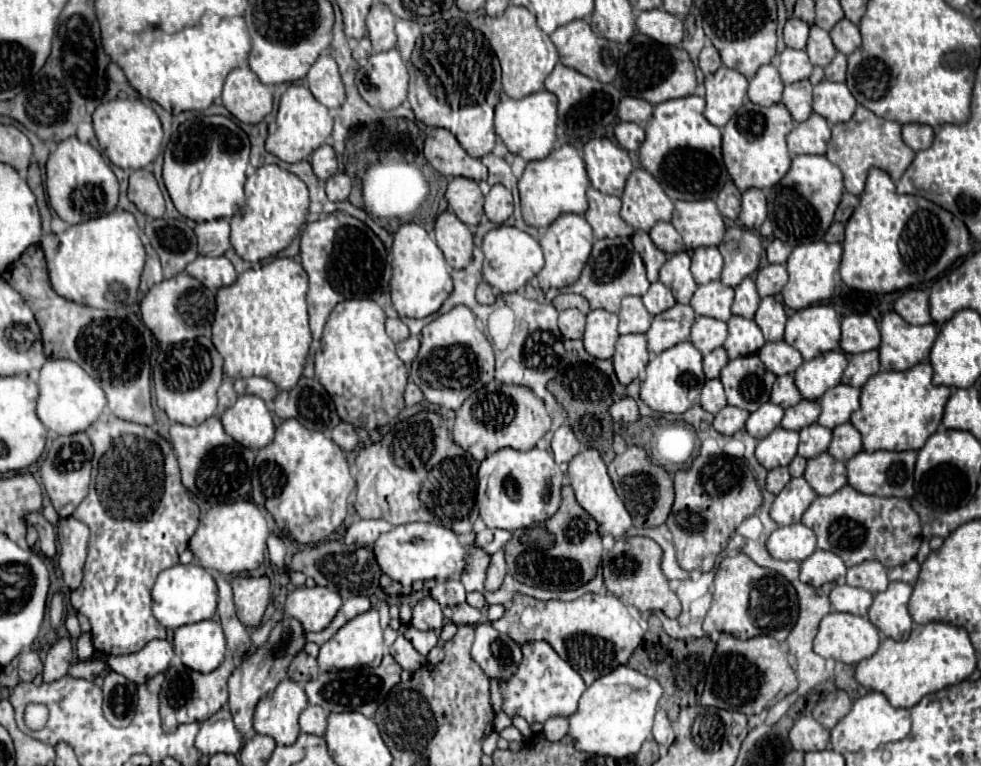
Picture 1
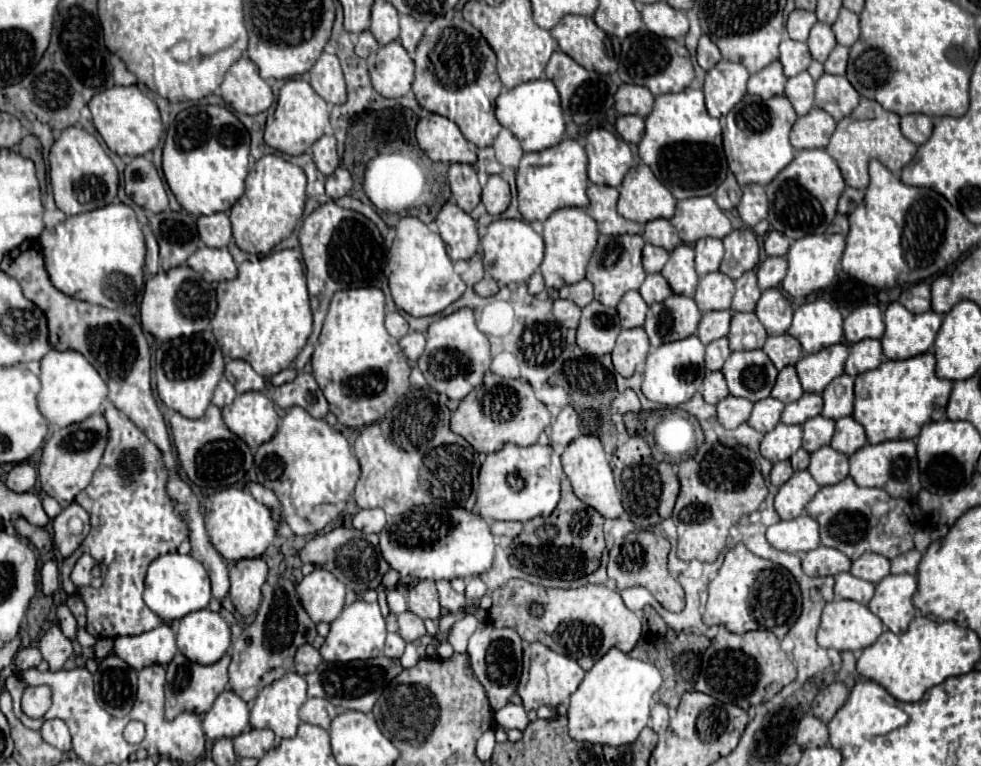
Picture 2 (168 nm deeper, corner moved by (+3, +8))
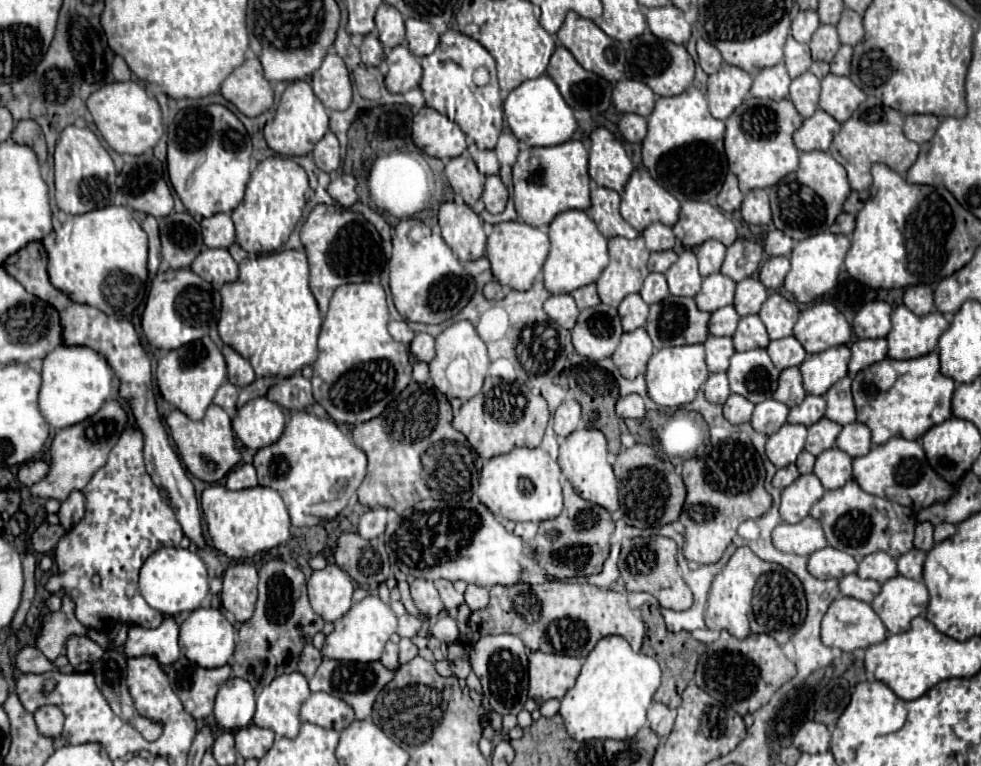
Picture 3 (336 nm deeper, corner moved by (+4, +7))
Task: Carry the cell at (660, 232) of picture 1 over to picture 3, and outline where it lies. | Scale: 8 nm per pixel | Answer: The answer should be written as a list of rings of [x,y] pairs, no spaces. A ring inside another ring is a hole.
[[[650,224],[642,232],[642,236],[644,236],[646,248],[650,252],[662,252],[662,250],[674,248],[674,232],[672,232],[672,228],[668,228],[664,224]]]

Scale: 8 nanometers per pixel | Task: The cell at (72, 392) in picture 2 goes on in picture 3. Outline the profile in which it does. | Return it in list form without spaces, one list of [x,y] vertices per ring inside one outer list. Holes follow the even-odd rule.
[[[58,346],[44,358],[40,412],[54,428],[68,428],[94,416],[112,392],[112,368],[108,360],[86,346]]]

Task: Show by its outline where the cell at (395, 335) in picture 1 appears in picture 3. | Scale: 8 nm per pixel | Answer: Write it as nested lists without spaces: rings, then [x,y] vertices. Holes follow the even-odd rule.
[[[390,320],[388,332],[392,334],[392,338],[394,338],[396,342],[402,342],[404,346],[408,346],[408,344],[414,340],[414,332],[412,332],[412,328],[408,326],[408,322],[404,322],[404,320]]]

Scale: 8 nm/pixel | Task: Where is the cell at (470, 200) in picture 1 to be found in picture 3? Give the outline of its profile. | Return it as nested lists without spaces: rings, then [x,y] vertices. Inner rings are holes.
[[[468,154],[450,158],[444,172],[454,192],[460,194],[468,206],[474,206],[476,200],[482,196],[482,188],[484,188],[480,172],[474,166],[474,160]]]

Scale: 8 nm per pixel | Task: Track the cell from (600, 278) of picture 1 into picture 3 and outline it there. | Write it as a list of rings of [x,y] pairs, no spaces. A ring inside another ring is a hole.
[[[612,238],[608,240],[610,262],[598,278],[598,296],[602,304],[618,308],[624,296],[640,292],[642,282],[648,274],[646,262],[650,252],[646,250],[644,238]]]

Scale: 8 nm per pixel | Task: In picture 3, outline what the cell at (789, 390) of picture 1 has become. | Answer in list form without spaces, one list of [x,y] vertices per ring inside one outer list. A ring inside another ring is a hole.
[[[798,368],[782,370],[778,390],[774,392],[774,400],[784,402],[788,408],[792,408],[792,406],[798,406],[798,402],[802,402],[804,396],[806,396],[806,390],[802,386],[800,370]]]

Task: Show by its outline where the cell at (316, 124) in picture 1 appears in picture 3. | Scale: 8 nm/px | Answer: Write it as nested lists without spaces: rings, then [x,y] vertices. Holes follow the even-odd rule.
[[[306,80],[290,82],[280,98],[274,120],[266,126],[264,138],[268,146],[280,156],[306,156],[314,150],[316,142],[328,132],[328,112],[322,102],[314,96],[312,86]]]

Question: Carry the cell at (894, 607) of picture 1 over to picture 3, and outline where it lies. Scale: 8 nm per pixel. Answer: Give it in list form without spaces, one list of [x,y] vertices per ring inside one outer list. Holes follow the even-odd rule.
[[[894,576],[882,584],[882,592],[874,598],[872,608],[882,618],[888,632],[898,634],[910,628],[912,618],[926,614],[928,600],[930,596],[922,582]]]

